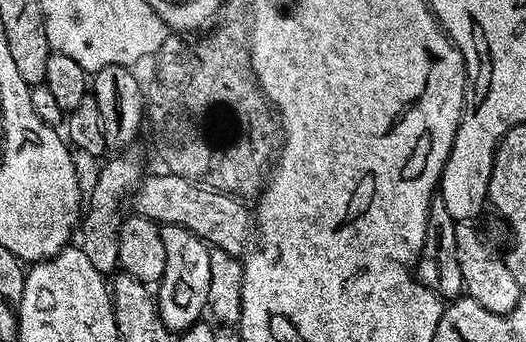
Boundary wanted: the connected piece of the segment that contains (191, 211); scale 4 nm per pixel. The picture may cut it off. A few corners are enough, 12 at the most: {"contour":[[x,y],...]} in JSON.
{"contour":[[146,175],[136,215],[174,224],[235,257],[251,212],[228,192]]}

